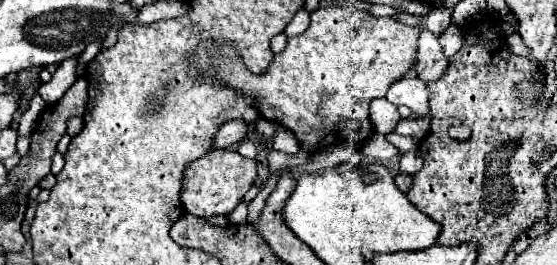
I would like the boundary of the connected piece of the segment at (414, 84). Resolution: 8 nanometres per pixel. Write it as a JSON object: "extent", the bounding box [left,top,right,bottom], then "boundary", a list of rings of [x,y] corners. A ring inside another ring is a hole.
{"extent":[386,77,430,117],"boundary":[[[404,77],[400,81],[396,81],[386,99],[394,105],[406,105],[412,109],[412,113],[416,117],[424,117],[430,113],[430,107],[428,107],[428,87],[422,79],[418,77]]]}

